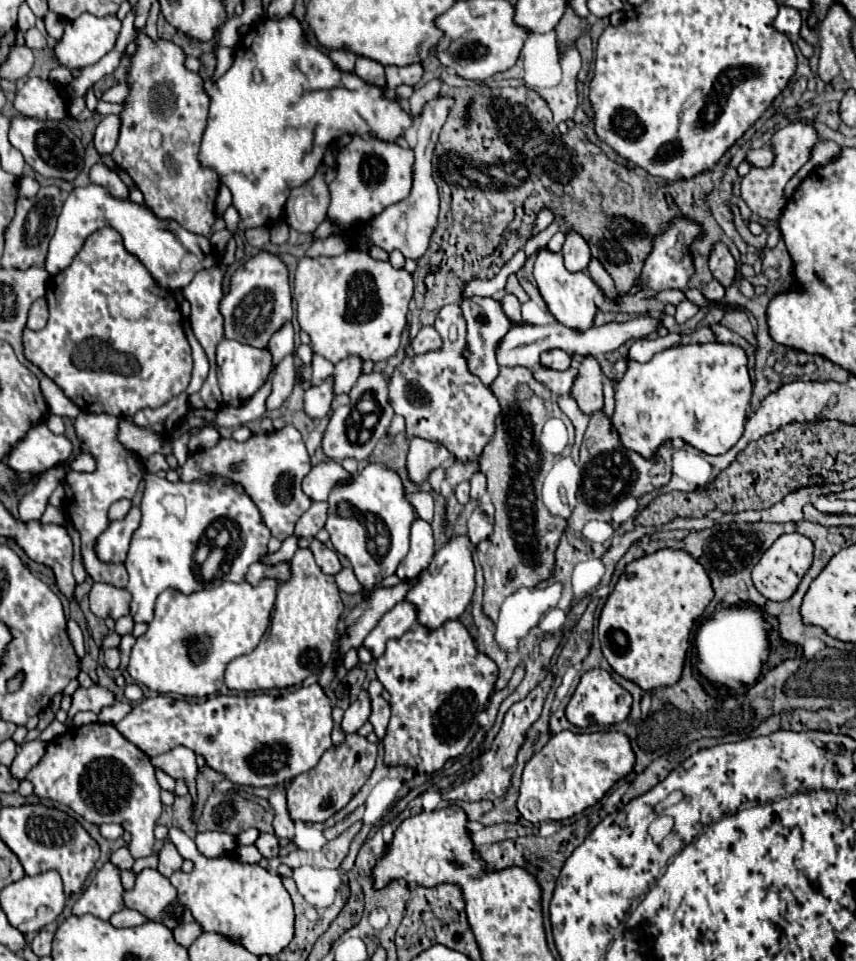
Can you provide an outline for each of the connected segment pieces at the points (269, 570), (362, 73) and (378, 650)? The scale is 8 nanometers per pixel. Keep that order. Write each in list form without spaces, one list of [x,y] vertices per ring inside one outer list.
[[[255,561],[255,563],[249,567],[247,583],[257,585],[263,577],[273,577],[273,567],[271,567],[271,565],[265,565],[263,561]]]
[[[357,57],[355,75],[361,77],[365,83],[383,89],[385,87],[385,73],[383,71],[385,71],[383,65],[379,65],[377,61],[371,61],[367,57]]]
[[[401,601],[379,619],[379,623],[365,637],[363,647],[369,649],[371,655],[377,659],[377,657],[381,657],[385,653],[385,643],[389,639],[401,637],[413,625],[415,625],[415,607],[411,603],[407,603],[407,601]]]

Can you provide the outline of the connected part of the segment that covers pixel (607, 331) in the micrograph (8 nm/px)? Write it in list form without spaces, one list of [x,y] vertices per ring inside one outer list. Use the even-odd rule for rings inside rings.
[[[647,315],[635,317],[635,319],[627,321],[627,323],[607,323],[603,327],[595,327],[593,325],[585,333],[567,329],[565,325],[559,325],[559,323],[551,323],[551,325],[525,325],[523,323],[523,325],[511,329],[505,335],[505,339],[501,341],[501,345],[497,349],[497,361],[499,361],[501,367],[505,367],[505,365],[509,365],[509,367],[521,365],[521,367],[533,369],[533,367],[539,365],[539,355],[543,351],[549,351],[549,349],[563,349],[567,353],[581,353],[581,355],[603,357],[607,351],[617,349],[625,341],[629,341],[629,339],[641,339],[641,337],[653,333],[657,327],[659,327],[659,321],[657,319],[651,319]]]

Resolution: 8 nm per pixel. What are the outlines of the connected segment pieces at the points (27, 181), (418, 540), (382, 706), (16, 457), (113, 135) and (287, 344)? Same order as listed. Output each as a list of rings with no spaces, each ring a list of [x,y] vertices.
[[[23,175],[19,179],[19,197],[35,197],[35,193],[39,191],[39,183],[27,175]]]
[[[417,519],[411,527],[411,549],[409,549],[407,557],[399,563],[397,577],[413,579],[423,569],[427,569],[433,555],[435,555],[435,549],[433,549],[431,525],[423,519]]]
[[[375,679],[371,681],[369,685],[369,695],[371,695],[371,705],[373,705],[373,711],[371,711],[371,719],[369,723],[373,725],[373,733],[377,735],[377,741],[383,741],[385,737],[385,729],[387,729],[387,721],[391,717],[391,711],[389,711],[389,703],[381,697],[381,691],[383,691],[383,685]]]
[[[45,423],[33,425],[27,437],[15,445],[9,455],[9,467],[25,473],[45,473],[61,463],[61,435],[47,429]]]
[[[107,115],[101,119],[99,127],[95,129],[95,149],[99,155],[111,155],[111,151],[115,149],[117,137],[119,137],[119,117],[117,115]]]
[[[287,321],[287,325],[283,325],[283,329],[279,329],[279,333],[275,333],[271,337],[271,341],[269,341],[267,347],[269,347],[271,355],[273,355],[273,363],[279,363],[285,355],[293,353],[293,349],[295,349],[293,335],[295,335],[293,325],[291,325],[291,321]]]

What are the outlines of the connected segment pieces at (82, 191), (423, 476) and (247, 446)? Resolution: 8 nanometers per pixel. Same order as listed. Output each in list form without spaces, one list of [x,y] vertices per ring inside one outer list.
[[[91,183],[87,187],[73,189],[61,209],[57,229],[49,243],[49,253],[45,259],[47,273],[57,275],[63,269],[67,269],[71,265],[73,257],[83,247],[85,239],[91,233],[95,233],[97,229],[103,229],[107,225],[111,225],[113,229],[117,229],[123,235],[127,251],[131,251],[135,257],[139,257],[139,261],[149,269],[153,279],[161,287],[171,289],[171,291],[189,285],[191,279],[195,277],[195,273],[215,265],[215,261],[217,261],[213,255],[213,249],[205,237],[185,231],[175,221],[161,221],[149,209],[145,209],[133,201],[113,199],[111,195],[107,195],[107,191],[103,187]]]
[[[415,437],[407,453],[407,475],[415,485],[421,485],[427,481],[429,473],[441,467],[447,459],[449,459],[449,451],[445,447]]]
[[[287,425],[275,433],[253,435],[247,443],[237,443],[233,439],[219,439],[211,449],[189,455],[185,465],[179,469],[181,481],[207,479],[207,473],[229,477],[245,487],[253,503],[257,505],[263,523],[269,527],[271,535],[279,541],[287,539],[295,531],[295,521],[309,509],[311,499],[303,493],[301,481],[311,471],[311,461],[301,439],[301,433]]]

